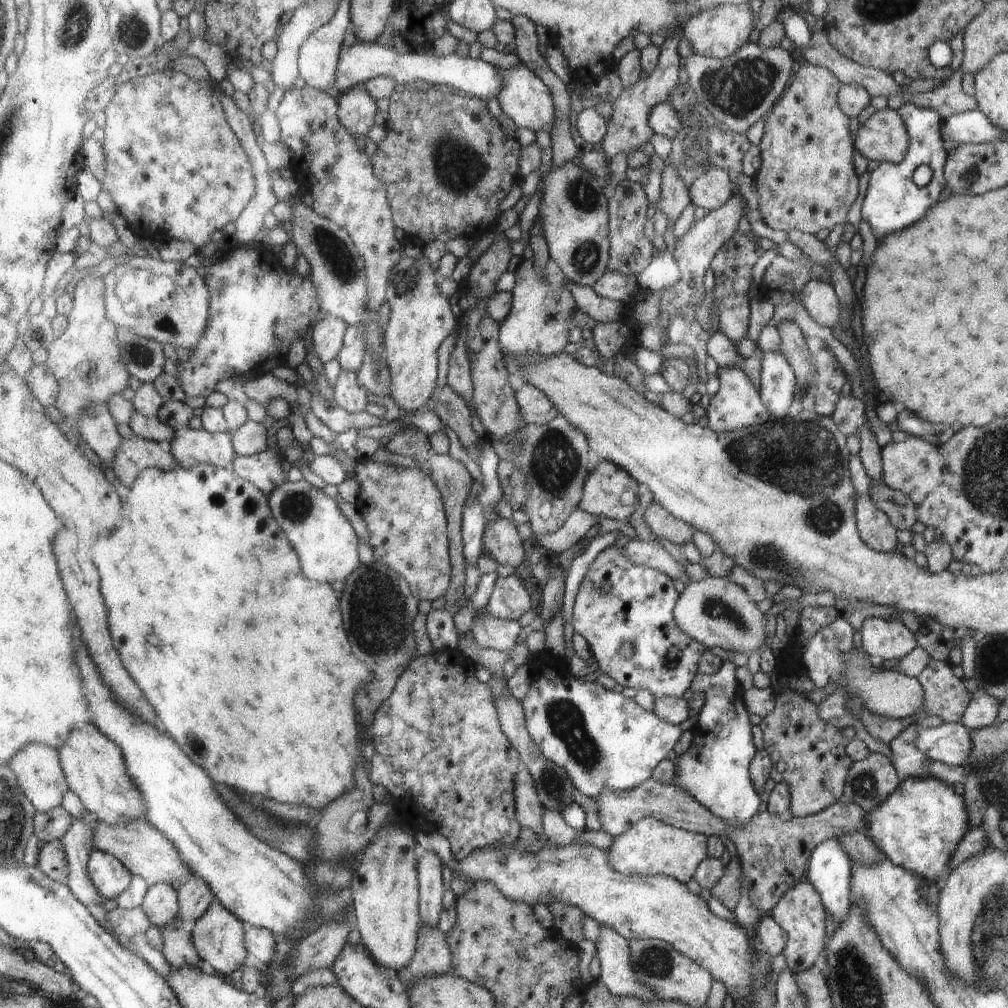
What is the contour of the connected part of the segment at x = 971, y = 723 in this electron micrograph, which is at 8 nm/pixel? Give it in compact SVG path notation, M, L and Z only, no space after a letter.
M976 695L972 702L968 703L966 710L962 713L960 723L969 731L981 729L990 726L997 719L998 708L1000 708L1001 700L995 696Z

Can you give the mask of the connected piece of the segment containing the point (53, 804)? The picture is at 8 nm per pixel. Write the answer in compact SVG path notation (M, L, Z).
M29 744L20 751L10 764L18 776L22 788L36 806L38 812L47 813L63 806L65 796L71 791L71 784L66 776L61 754L57 748L47 744Z

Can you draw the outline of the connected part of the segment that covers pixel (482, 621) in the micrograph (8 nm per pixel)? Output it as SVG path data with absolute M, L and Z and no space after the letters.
M484 608L483 613L478 613L477 617L473 621L473 627L471 634L475 643L481 649L494 649L497 651L508 652L515 648L516 640L518 640L518 635L520 634L520 623L517 620L504 620L492 616L486 608Z

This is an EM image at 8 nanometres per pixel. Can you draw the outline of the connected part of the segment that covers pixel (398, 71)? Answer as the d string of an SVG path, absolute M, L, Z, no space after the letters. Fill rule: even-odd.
M356 40L350 46L343 46L339 54L337 71L335 76L334 90L339 94L349 91L356 80L356 84L362 80L362 84L367 84L378 76L388 75L392 80L398 83L413 82L419 84L419 81L425 80L433 86L448 86L461 90L462 94L474 96L479 99L496 97L500 92L503 80L501 72L491 63L482 61L482 59L472 59L462 52L451 53L441 57L434 55L418 55L408 52L404 55L397 54L394 48L384 48L378 41L365 42Z

